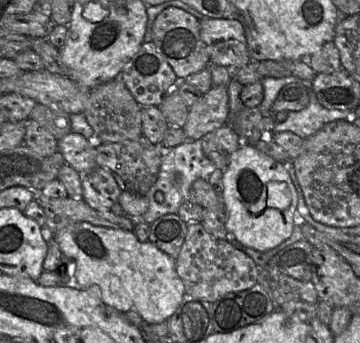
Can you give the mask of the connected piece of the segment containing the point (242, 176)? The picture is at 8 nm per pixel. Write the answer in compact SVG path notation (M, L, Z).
M242 144L229 158L223 173L221 196L225 208L225 227L243 246L259 252L278 247L287 240L296 224L297 191L283 163L260 152L254 145Z

